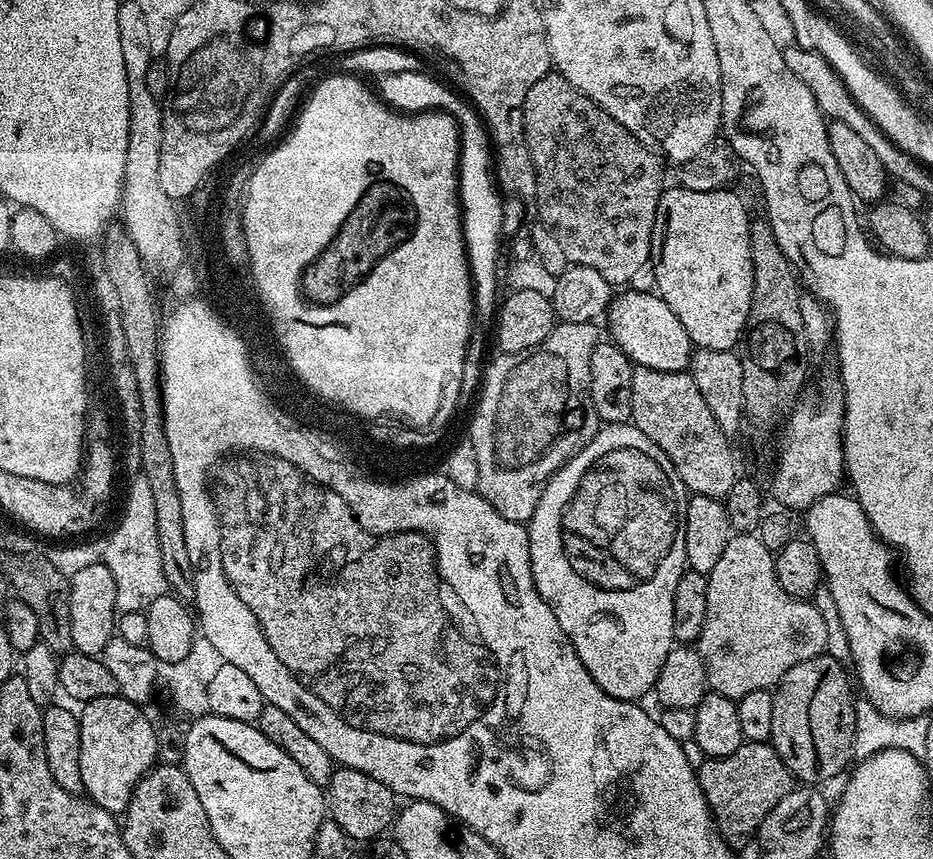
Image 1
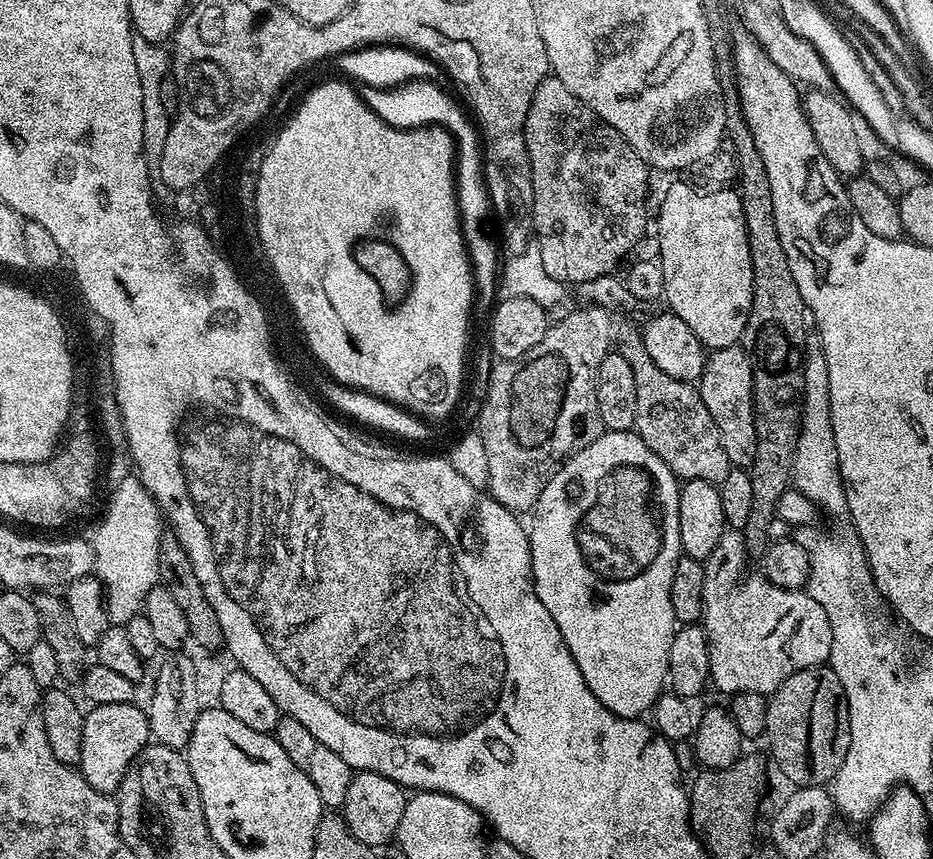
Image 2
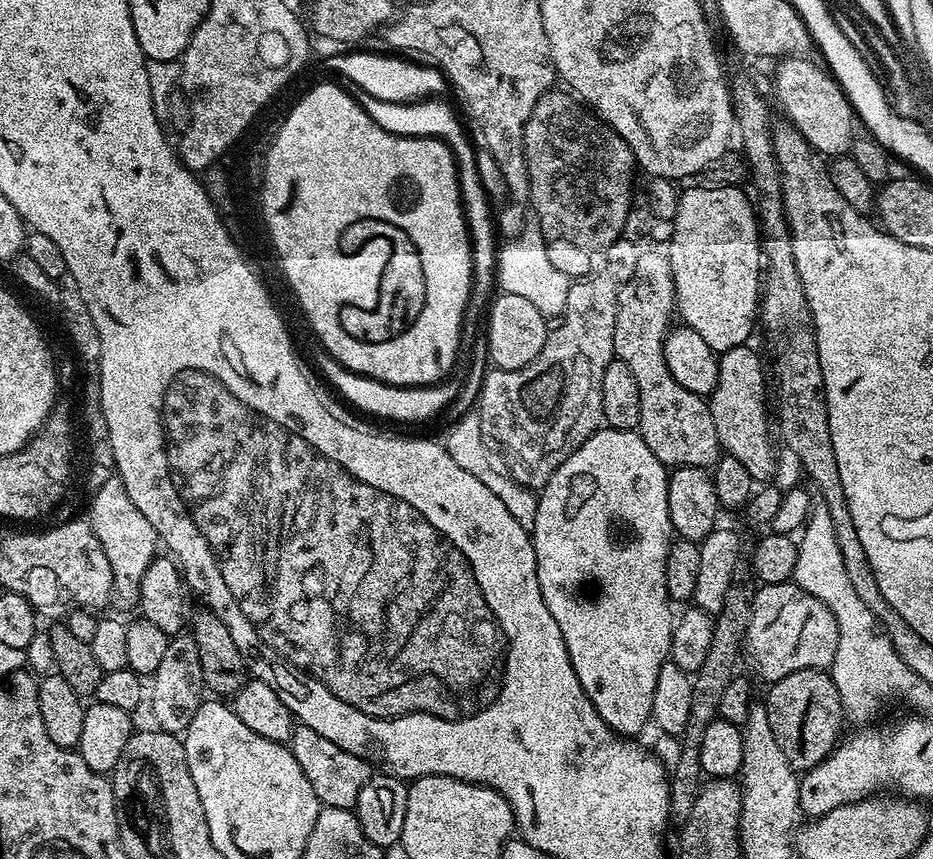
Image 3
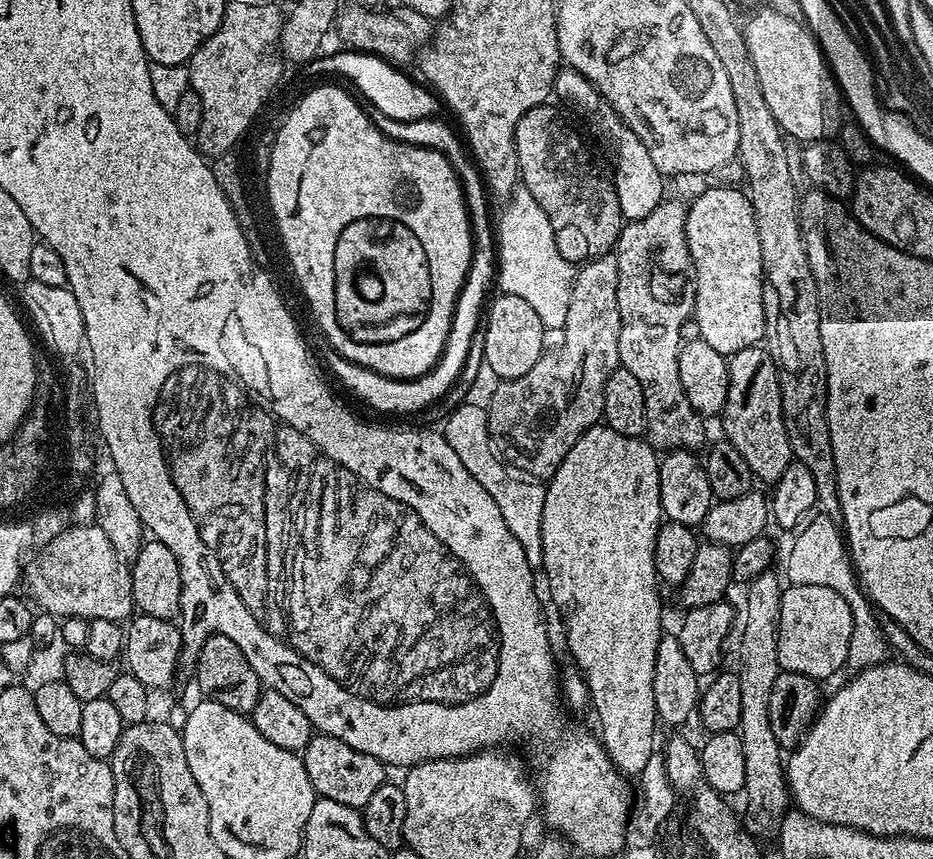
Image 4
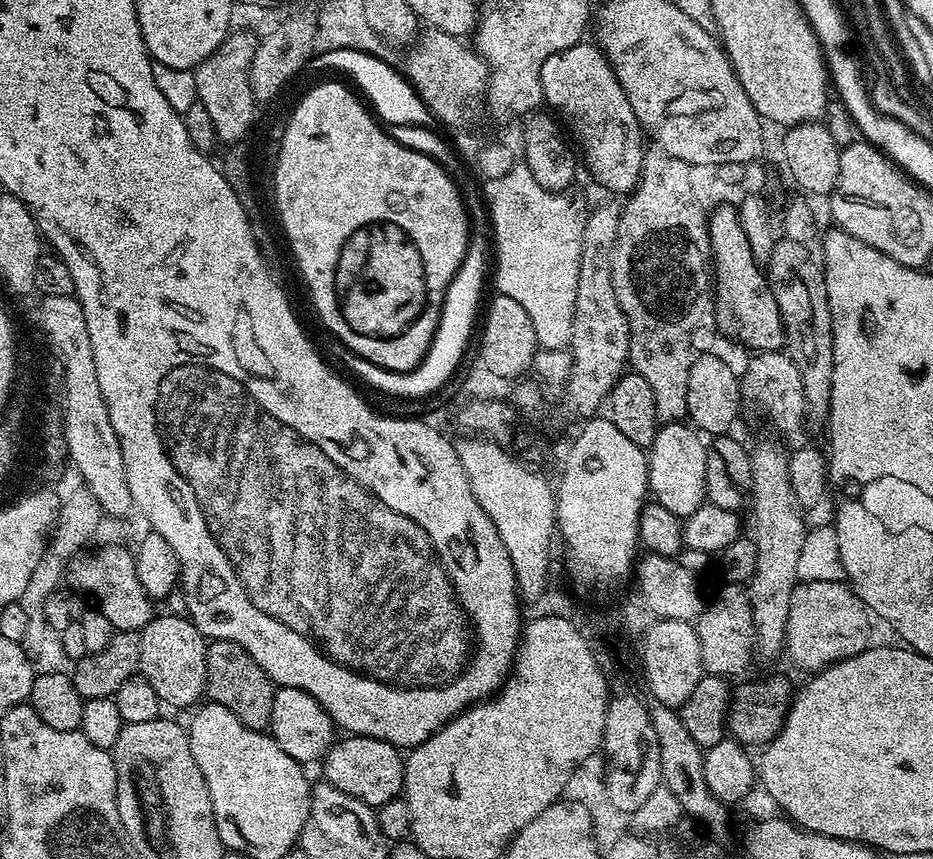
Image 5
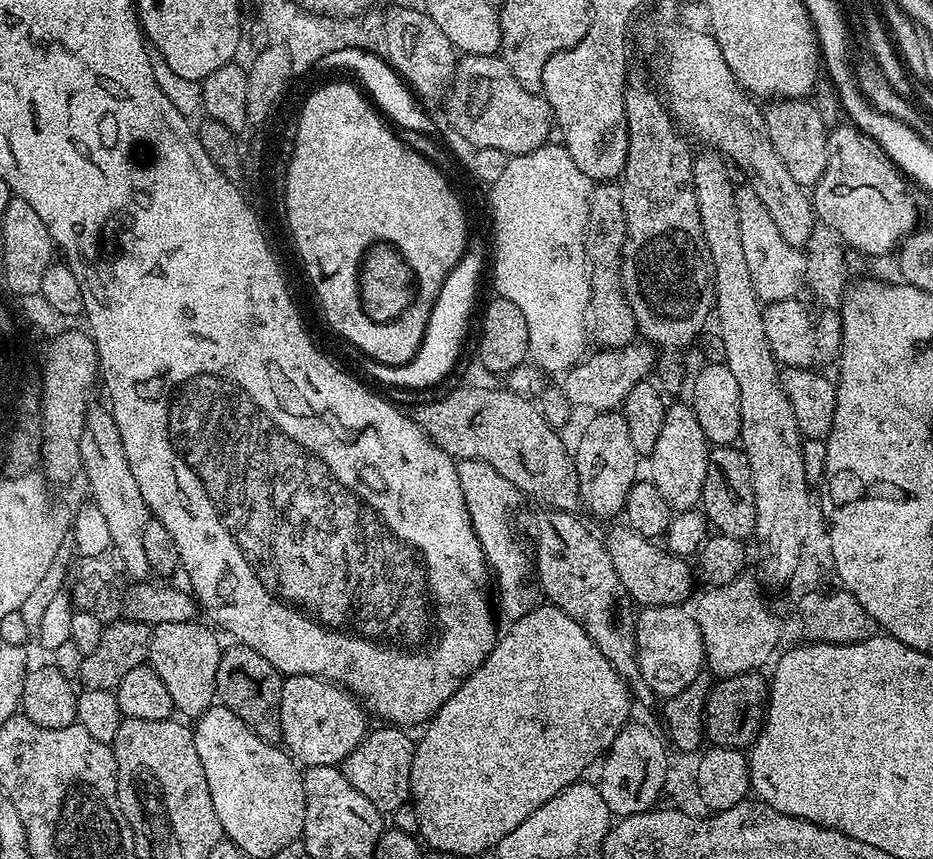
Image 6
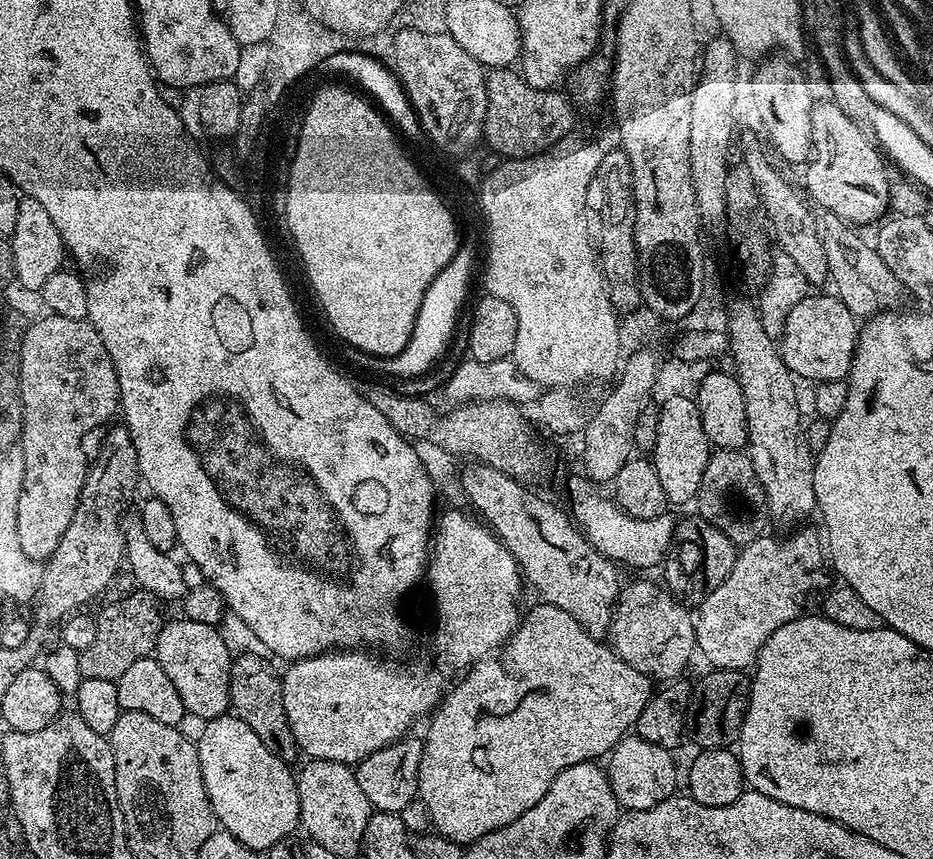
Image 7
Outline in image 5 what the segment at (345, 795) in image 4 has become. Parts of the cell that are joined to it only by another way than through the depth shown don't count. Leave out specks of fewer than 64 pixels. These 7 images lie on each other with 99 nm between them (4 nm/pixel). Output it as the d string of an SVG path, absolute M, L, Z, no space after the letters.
M348 734L343 738L345 740L337 739L322 757L323 779L342 790L342 794L350 794L366 802L374 810L397 799L404 790L405 757L401 749L394 747L390 742L382 742L369 736Z

